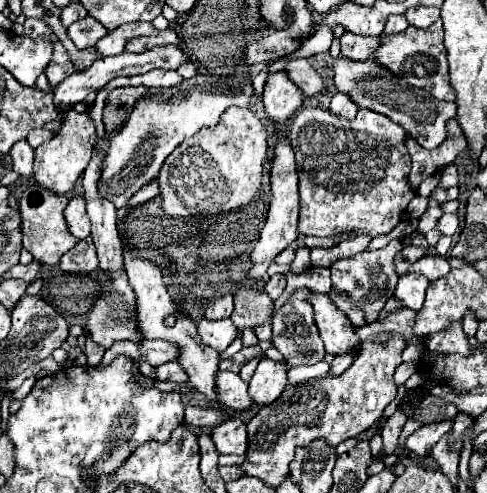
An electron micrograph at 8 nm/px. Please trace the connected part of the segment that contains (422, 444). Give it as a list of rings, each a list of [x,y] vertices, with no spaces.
[[[440,421],[440,423],[430,423],[430,425],[424,425],[420,427],[418,431],[414,431],[406,443],[404,443],[404,449],[408,453],[414,453],[414,455],[426,455],[426,451],[442,437],[450,431],[452,427],[452,421]]]

